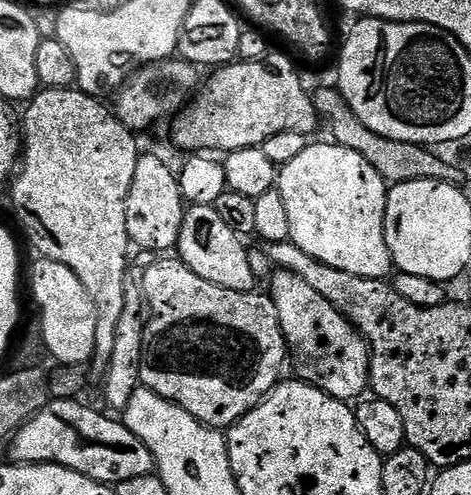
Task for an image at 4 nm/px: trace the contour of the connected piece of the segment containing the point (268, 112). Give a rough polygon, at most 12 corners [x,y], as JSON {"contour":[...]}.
{"contour":[[235,60],[173,119],[186,152],[320,122],[302,74]]}

